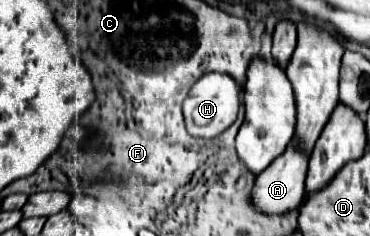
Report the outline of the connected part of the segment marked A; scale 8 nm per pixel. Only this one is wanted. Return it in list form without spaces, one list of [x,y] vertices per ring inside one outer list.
[[[291,142],[287,146],[285,154],[281,154],[269,168],[265,168],[257,176],[257,180],[251,188],[251,206],[255,208],[255,212],[285,214],[291,210],[299,210],[299,206],[303,204],[303,198],[305,198],[305,174],[307,174],[307,156],[303,156]]]

